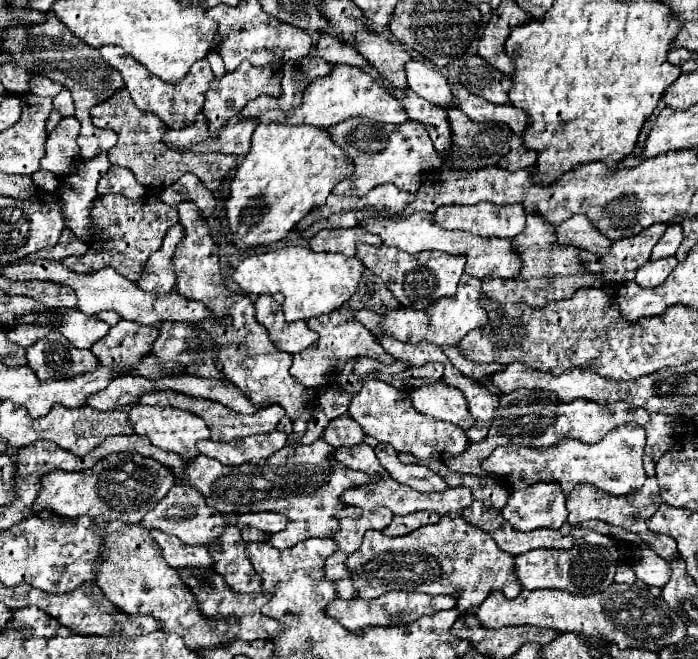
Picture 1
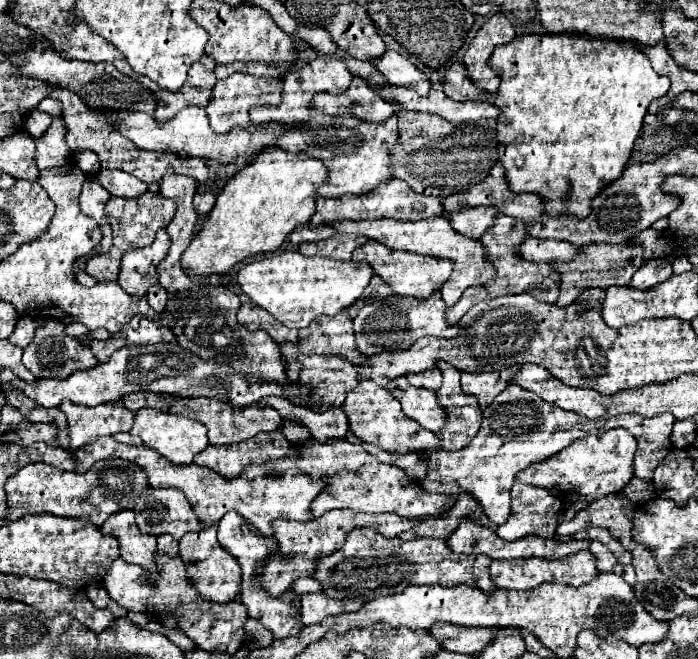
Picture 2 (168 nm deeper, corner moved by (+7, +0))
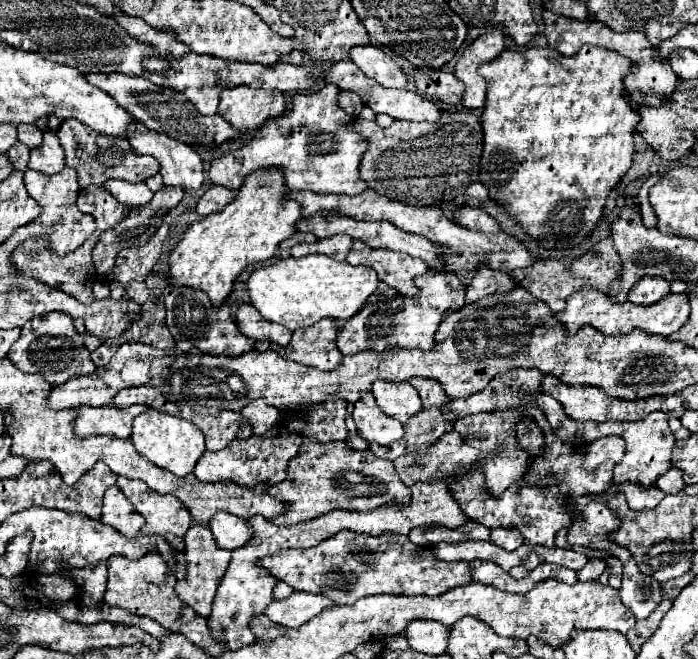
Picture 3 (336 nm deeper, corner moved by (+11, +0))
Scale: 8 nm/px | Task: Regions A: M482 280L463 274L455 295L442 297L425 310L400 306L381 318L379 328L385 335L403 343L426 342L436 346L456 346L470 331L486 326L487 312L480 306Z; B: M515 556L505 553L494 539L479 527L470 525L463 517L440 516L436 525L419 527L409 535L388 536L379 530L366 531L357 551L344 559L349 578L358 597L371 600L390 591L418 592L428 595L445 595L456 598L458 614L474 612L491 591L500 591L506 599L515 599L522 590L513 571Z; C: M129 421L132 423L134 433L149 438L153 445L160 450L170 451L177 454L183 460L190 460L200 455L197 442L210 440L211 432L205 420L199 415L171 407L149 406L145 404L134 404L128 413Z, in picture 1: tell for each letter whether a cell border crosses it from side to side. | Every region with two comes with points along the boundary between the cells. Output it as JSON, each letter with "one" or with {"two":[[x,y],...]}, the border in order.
{"A":"one","B":"one","C":"one"}

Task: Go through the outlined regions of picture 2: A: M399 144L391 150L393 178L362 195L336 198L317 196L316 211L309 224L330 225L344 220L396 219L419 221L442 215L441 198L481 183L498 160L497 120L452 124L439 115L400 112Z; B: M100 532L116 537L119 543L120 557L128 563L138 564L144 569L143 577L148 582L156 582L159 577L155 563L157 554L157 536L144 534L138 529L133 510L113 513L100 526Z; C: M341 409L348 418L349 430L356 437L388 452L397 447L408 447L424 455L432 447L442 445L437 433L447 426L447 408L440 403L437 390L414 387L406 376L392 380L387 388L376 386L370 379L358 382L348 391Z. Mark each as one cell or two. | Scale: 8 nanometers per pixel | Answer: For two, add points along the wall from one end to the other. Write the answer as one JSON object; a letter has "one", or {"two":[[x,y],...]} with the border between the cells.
{"A":{"two":[[393,178],[400,178],[421,194],[438,196],[440,198]]},"B":"one","C":{"two":[[387,387],[391,395],[399,403],[401,410],[407,416],[436,433]]}}

